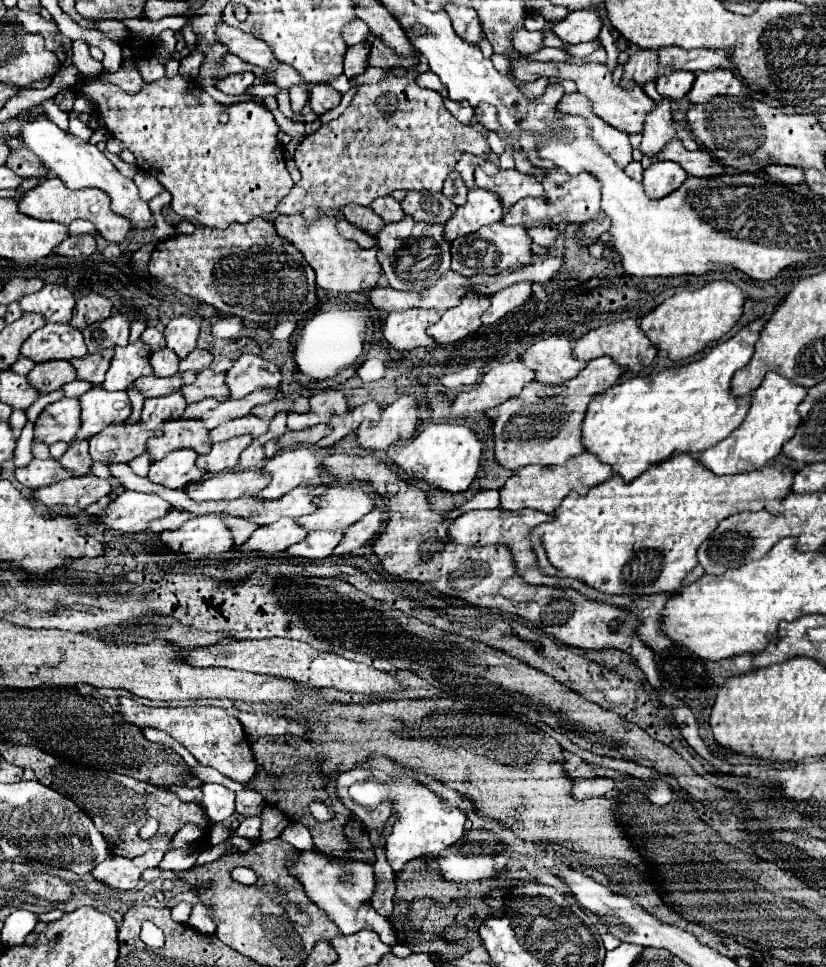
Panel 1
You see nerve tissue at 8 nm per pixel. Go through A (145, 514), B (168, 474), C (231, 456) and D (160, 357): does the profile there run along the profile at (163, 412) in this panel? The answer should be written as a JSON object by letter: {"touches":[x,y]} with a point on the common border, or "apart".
{"A":"apart","B":"apart","C":"apart","D":"apart"}

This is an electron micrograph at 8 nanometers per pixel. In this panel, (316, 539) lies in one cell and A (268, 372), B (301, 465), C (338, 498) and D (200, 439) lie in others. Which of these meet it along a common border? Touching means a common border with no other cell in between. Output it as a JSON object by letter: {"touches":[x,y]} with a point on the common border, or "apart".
{"A":"apart","B":"apart","C":{"touches":[326,530]},"D":"apart"}

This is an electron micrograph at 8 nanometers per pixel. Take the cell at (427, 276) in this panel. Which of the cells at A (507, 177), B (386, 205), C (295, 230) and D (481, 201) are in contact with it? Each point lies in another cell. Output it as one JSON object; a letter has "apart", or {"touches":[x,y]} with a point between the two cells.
{"A":"apart","B":{"touches":[397,220]},"C":{"touches":[377,257]},"D":{"touches":[444,234]}}

